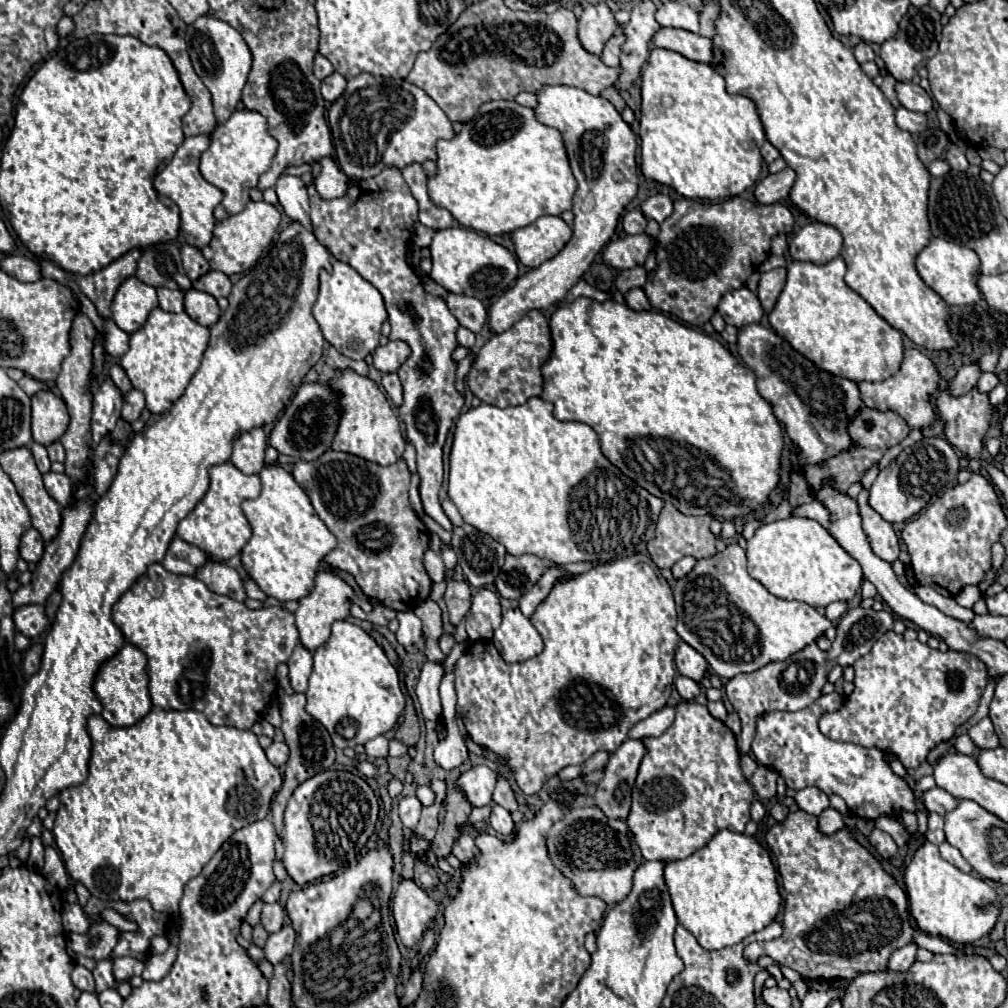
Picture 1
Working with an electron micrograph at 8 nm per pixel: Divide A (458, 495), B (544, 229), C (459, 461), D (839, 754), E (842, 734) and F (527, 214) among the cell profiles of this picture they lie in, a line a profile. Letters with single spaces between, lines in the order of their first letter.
A C
B
D
E
F

